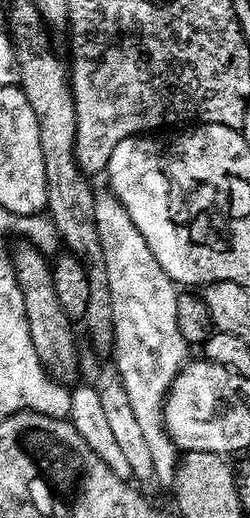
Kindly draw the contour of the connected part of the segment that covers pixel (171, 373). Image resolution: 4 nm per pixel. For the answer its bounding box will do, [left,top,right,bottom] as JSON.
[94,190,190,470]

